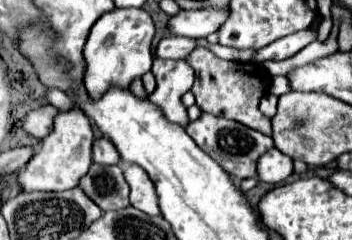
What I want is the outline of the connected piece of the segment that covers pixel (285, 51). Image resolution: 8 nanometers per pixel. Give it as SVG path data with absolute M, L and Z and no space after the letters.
M304 29L304 31L298 31L298 33L292 33L292 35L286 35L284 39L278 39L276 43L270 43L268 47L262 47L260 51L256 51L254 55L254 63L262 63L262 61L268 61L268 59L288 59L290 55L298 53L302 47L306 47L308 43L316 41L316 31L314 29Z

